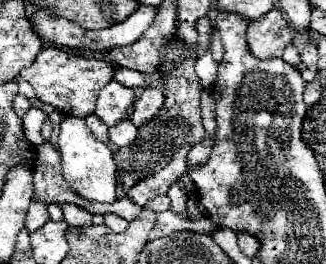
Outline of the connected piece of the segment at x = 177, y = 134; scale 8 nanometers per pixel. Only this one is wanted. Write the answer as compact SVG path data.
M189 55L181 63L163 63L163 79L165 79L165 105L163 109L137 131L137 139L129 147L121 147L113 153L117 165L117 199L125 197L127 191L143 181L147 175L163 169L173 159L173 149L181 147L183 143L197 143L203 139L203 125L201 125L201 83L195 73L195 59L197 55Z

